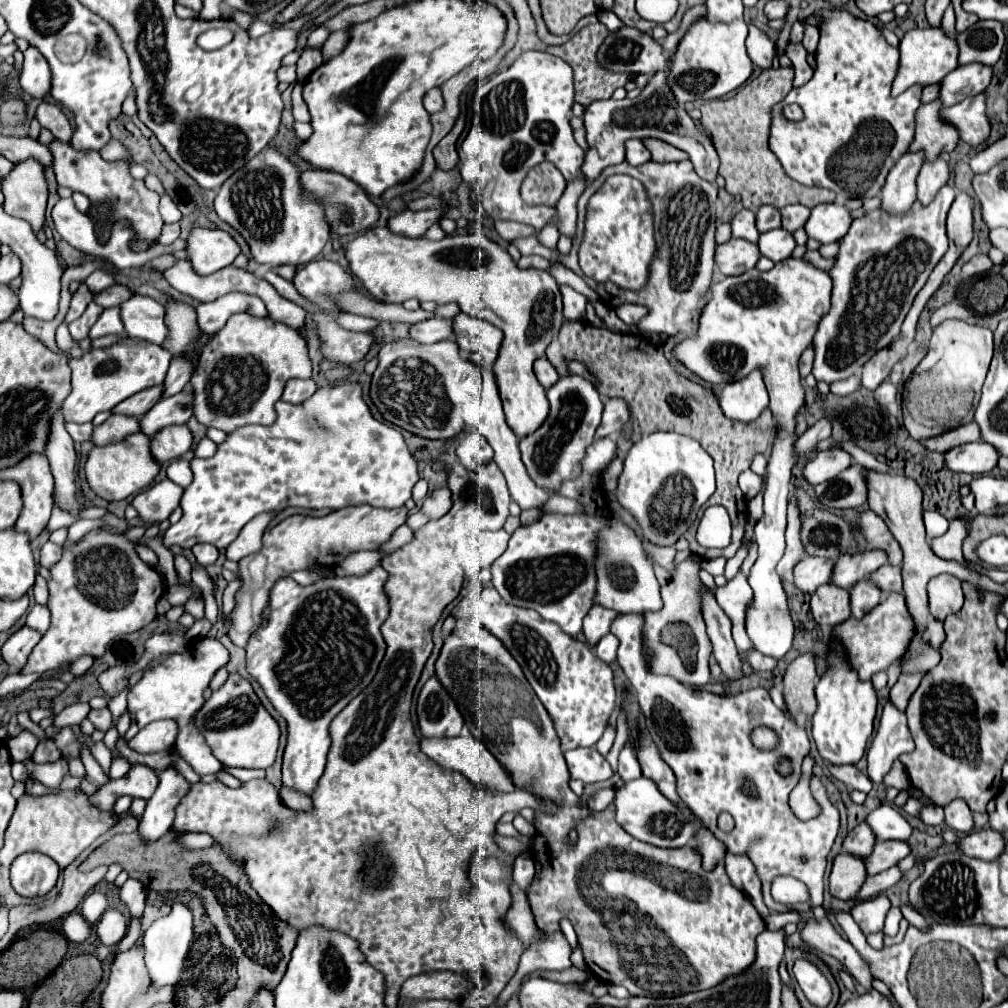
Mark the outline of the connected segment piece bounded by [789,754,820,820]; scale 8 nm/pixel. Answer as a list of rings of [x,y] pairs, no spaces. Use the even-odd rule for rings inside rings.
[[[807,754],[802,763],[802,776],[797,786],[795,786],[789,795],[789,805],[791,810],[793,810],[795,816],[801,818],[801,820],[815,818],[815,816],[820,813],[820,806],[813,798],[810,790],[810,778],[812,775],[813,764],[815,764],[813,756]],[[809,804],[811,804],[811,808],[807,808]]]

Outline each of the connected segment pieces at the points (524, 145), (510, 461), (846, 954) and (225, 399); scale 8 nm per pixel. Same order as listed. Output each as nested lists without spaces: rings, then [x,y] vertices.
[[[525,52],[507,70],[481,84],[475,98],[477,116],[465,144],[471,142],[481,158],[481,176],[475,184],[481,204],[493,220],[515,220],[539,232],[555,216],[555,206],[529,206],[523,202],[519,190],[527,172],[547,160],[571,182],[579,176],[583,164],[583,150],[577,146],[569,126],[573,70],[565,60],[547,52]]]
[[[481,368],[481,374],[483,374],[483,392],[481,392],[481,414],[483,414],[483,418],[481,418],[481,424],[477,426],[477,430],[487,438],[487,442],[495,450],[493,462],[503,472],[511,498],[521,508],[541,508],[543,502],[549,498],[549,494],[543,492],[543,488],[535,488],[535,484],[531,484],[531,476],[527,476],[527,470],[523,468],[523,460],[521,460],[521,452],[519,452],[519,438],[505,424],[505,414],[503,414],[503,408],[501,408],[501,398],[499,398],[499,390],[497,390],[497,384],[493,380],[493,374],[487,368]]]
[[[807,918],[803,922],[803,930],[801,930],[801,940],[817,950],[817,952],[823,952],[823,954],[829,954],[829,956],[835,956],[847,970],[849,974],[859,982],[863,984],[867,990],[871,990],[871,982],[873,982],[873,976],[867,968],[867,962],[861,960],[859,952],[851,946],[849,940],[843,940],[835,926],[831,924],[829,918],[823,918],[823,920],[815,920],[815,918]]]
[[[234,314],[221,330],[209,336],[209,342],[203,347],[202,357],[193,372],[193,414],[201,424],[215,426],[219,430],[225,430],[227,434],[247,424],[273,424],[273,404],[281,398],[283,388],[291,378],[311,378],[311,358],[307,354],[307,344],[305,340],[301,340],[299,332],[271,318]]]

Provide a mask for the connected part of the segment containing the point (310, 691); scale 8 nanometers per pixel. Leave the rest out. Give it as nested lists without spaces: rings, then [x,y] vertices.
[[[375,566],[363,576],[335,576],[311,586],[299,586],[293,578],[283,578],[271,590],[271,602],[265,622],[251,636],[245,648],[247,672],[261,684],[273,708],[287,722],[283,784],[305,792],[307,796],[311,796],[311,792],[315,790],[317,780],[321,778],[325,768],[325,758],[331,746],[331,720],[373,680],[379,662],[383,660],[385,640],[381,636],[381,624],[389,616],[389,596],[385,592],[385,582],[387,572],[383,566]]]

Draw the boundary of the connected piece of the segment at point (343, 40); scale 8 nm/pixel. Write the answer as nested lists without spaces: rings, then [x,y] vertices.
[[[337,30],[337,32],[333,32],[333,34],[327,38],[325,46],[321,48],[323,58],[325,58],[325,60],[333,58],[335,54],[339,54],[339,52],[343,50],[345,44],[347,44],[347,32],[345,32],[345,30]]]

